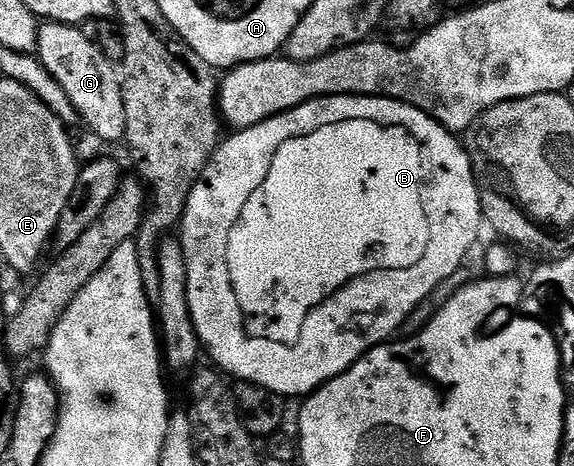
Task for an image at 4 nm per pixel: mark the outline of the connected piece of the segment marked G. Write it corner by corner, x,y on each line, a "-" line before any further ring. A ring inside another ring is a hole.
40,24
35,55
48,73
66,90
66,98
76,107
76,115
88,123
88,128
100,140
123,141
126,134
126,110
122,102
121,77
104,57
96,41
82,34
79,26
72,24

